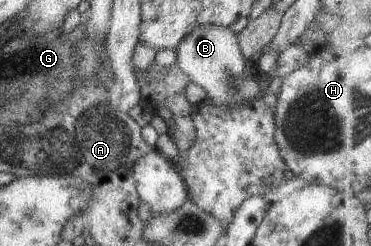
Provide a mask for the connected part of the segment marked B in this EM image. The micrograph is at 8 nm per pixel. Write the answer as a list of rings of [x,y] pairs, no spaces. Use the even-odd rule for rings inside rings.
[[[200,25],[177,46],[177,65],[207,92],[207,100],[216,106],[234,106],[260,96],[259,78],[248,72],[248,61],[242,54],[237,33],[230,27]]]

